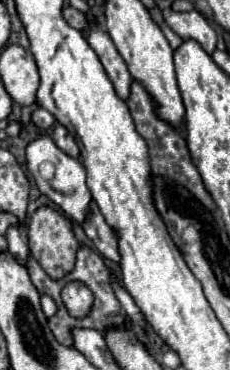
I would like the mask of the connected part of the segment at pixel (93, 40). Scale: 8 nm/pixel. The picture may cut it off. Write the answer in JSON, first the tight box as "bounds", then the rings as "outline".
{"bounds":[87,22,133,100],"outline":[[[91,22],[89,40],[87,42],[95,50],[95,54],[99,56],[99,60],[101,60],[101,64],[103,64],[109,80],[115,86],[117,96],[121,100],[129,100],[129,82],[133,82],[133,80],[131,80],[131,74],[129,74],[123,58],[119,56],[117,48],[113,46],[111,38],[107,36],[107,32],[99,24]]]}

